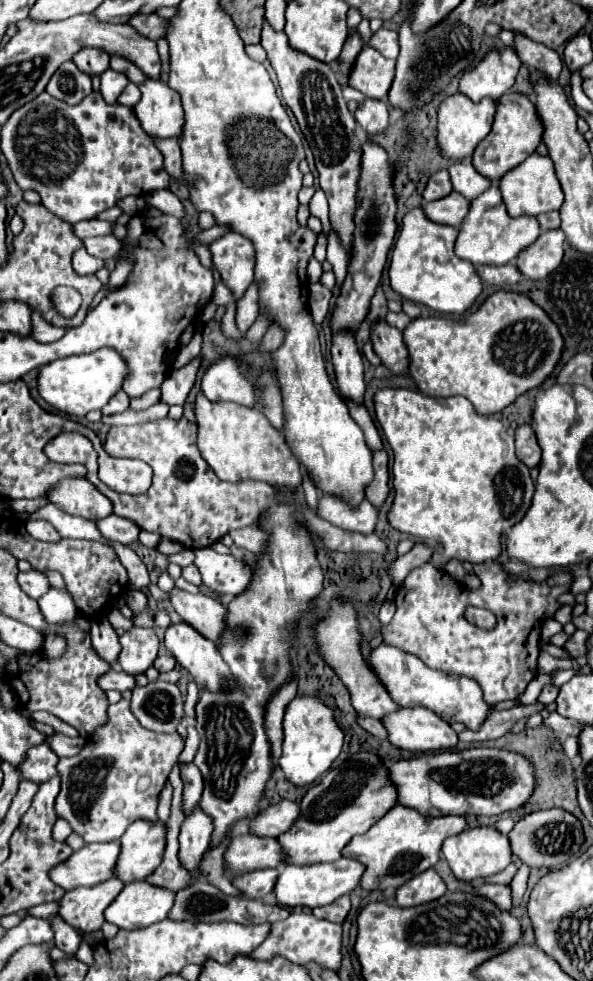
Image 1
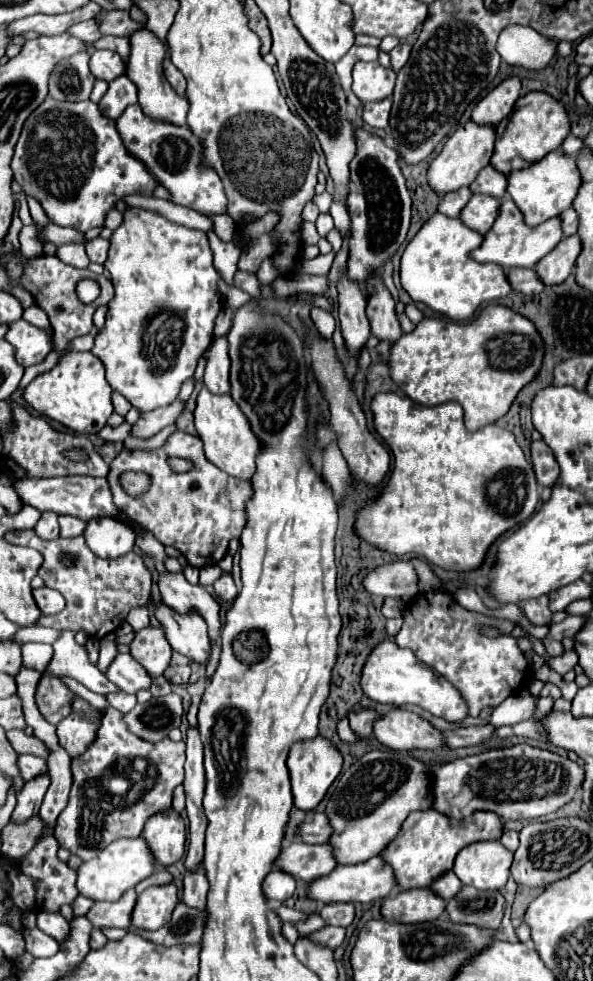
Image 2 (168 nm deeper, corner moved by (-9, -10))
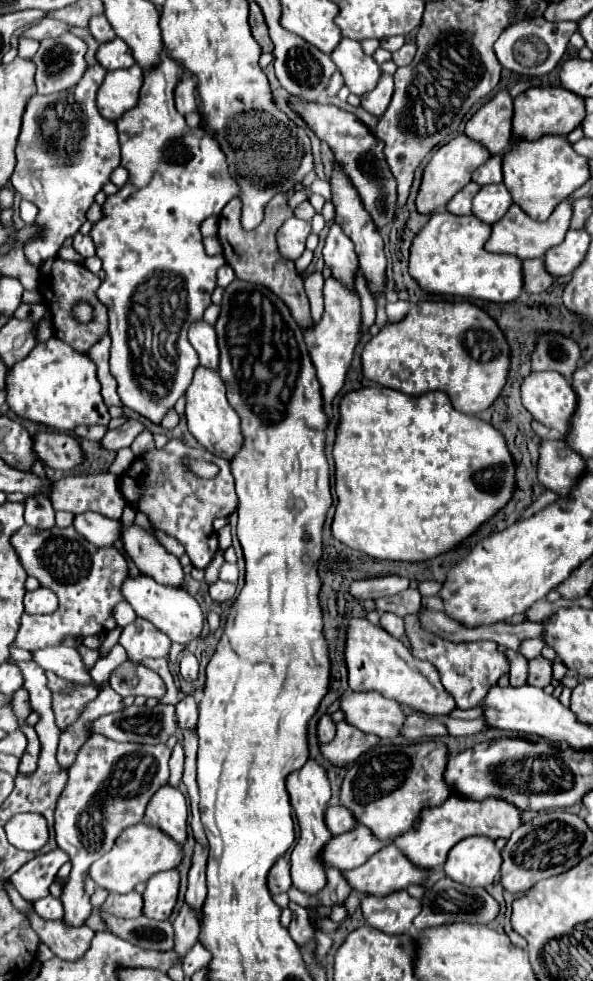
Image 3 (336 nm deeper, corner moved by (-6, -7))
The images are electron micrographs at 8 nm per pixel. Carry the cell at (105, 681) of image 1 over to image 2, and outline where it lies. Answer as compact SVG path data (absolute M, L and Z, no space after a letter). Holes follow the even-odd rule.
M63 630L61 638L53 644L53 658L47 664L47 672L57 678L73 678L103 696L109 692L119 692L107 676L93 666L87 650L75 642L75 634L69 630Z

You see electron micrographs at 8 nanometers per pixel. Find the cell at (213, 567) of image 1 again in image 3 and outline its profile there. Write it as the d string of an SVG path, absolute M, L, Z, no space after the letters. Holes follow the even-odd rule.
M216 581L216 583L210 585L208 593L210 593L210 597L212 597L214 601L228 601L228 599L234 597L234 593L236 593L236 585L232 585L232 583L224 583L224 581Z

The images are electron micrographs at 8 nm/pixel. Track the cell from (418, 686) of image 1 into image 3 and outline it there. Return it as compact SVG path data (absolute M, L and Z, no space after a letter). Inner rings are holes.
M352 619L346 641L348 683L352 691L378 691L386 699L408 705L428 715L448 715L456 709L454 697L442 687L438 669L428 661L412 657L410 649L396 637L388 635L382 627L372 625L368 619Z

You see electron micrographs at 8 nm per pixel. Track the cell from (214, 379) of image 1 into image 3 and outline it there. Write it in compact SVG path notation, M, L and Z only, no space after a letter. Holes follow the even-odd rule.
M206 321L194 323L188 331L188 339L200 357L200 365L218 371L218 341L214 335L214 327Z

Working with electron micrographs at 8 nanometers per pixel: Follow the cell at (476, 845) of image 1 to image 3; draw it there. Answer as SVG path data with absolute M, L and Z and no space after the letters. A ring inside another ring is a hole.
M466 837L452 847L444 871L466 887L486 887L496 881L502 867L502 853L490 837Z

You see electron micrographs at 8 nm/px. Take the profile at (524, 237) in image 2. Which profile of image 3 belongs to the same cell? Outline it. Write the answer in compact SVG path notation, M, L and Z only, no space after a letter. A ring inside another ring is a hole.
M570 199L562 201L556 209L554 215L550 215L550 219L546 221L534 221L530 219L518 205L510 205L510 209L506 211L506 215L496 221L492 225L492 235L486 241L486 251L490 253L510 253L516 255L518 259L534 259L534 257L544 257L544 253L552 247L556 247L558 243L564 241L564 235L568 231L568 223L572 217L572 207L570 207Z

